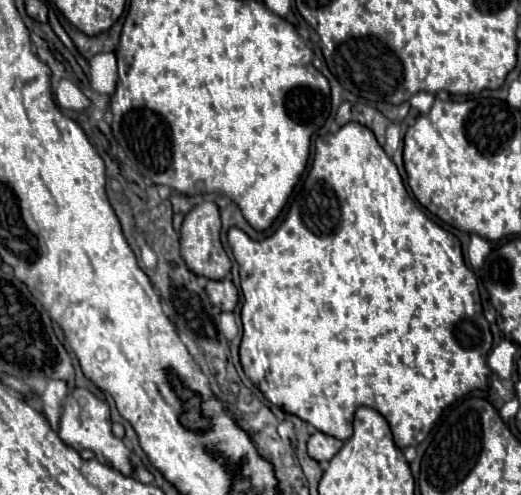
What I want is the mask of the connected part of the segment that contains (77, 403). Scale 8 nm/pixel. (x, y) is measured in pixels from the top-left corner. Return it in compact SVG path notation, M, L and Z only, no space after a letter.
M74 388L74 392L66 398L64 404L64 414L60 420L60 430L58 430L60 440L74 448L76 452L88 448L96 454L96 458L102 464L110 464L114 470L118 470L124 476L134 474L134 464L132 464L132 450L112 434L112 420L110 420L110 408L106 402L98 400L94 394L90 394L84 388Z

